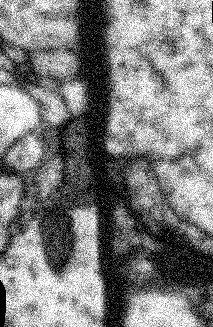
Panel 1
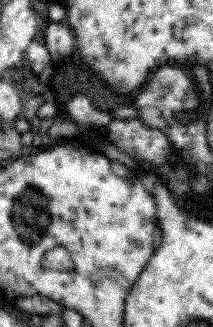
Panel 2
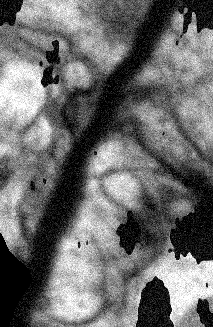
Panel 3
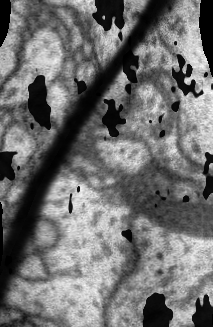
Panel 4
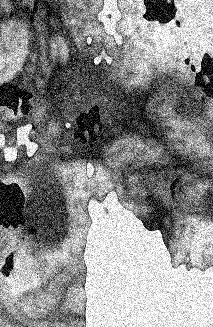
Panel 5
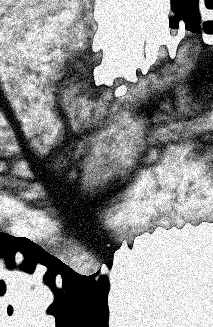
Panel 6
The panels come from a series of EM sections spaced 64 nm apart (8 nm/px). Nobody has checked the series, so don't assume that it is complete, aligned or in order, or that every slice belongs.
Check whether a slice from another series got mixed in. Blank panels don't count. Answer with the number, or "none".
none

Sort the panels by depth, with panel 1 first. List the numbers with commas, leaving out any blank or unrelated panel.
1, 3, 5, 6, 2, 4

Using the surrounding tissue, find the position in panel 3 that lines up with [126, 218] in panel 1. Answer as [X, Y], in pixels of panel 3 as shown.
[141, 155]

